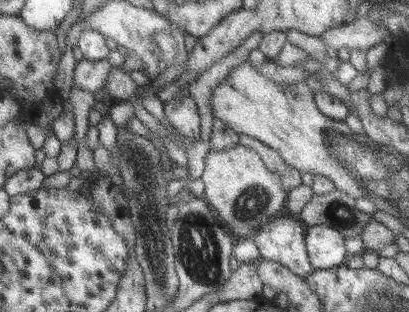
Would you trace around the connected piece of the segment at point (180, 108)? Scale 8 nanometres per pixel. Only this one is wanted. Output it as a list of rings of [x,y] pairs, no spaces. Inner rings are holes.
[[[187,93],[184,98],[166,101],[164,114],[176,132],[188,137],[200,137],[200,116],[198,116],[194,99]]]

